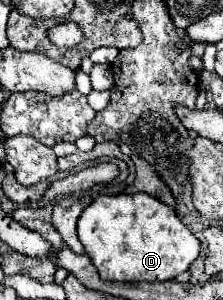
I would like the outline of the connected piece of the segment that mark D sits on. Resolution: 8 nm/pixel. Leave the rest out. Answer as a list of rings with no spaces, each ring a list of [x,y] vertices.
[[[135,192],[135,194],[117,194],[117,196],[99,196],[95,198],[77,220],[77,236],[95,264],[99,276],[109,282],[165,282],[173,280],[177,274],[189,270],[197,260],[201,242],[185,228],[173,208],[159,202],[157,198]]]

